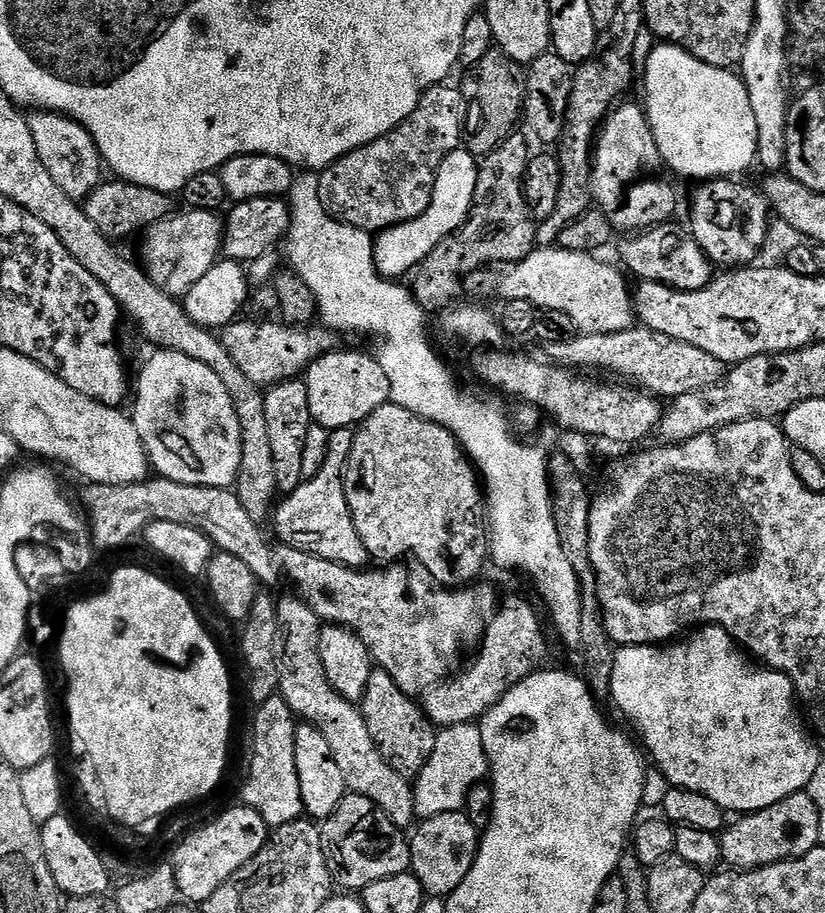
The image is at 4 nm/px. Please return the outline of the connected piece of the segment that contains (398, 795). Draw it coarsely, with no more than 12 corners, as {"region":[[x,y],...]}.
{"region":[[278,604],[282,695],[324,733],[349,789],[407,829],[413,785],[328,680],[322,621]]}

